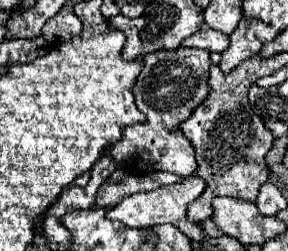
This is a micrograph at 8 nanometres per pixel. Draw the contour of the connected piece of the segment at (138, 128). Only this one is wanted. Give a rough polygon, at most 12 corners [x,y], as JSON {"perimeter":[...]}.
{"perimeter":[[208,52],[144,56],[132,86],[146,122],[104,150],[188,178],[194,150],[178,126],[208,94]]}

